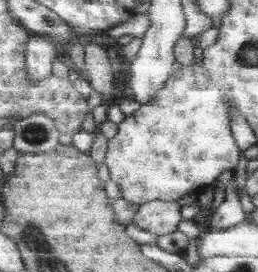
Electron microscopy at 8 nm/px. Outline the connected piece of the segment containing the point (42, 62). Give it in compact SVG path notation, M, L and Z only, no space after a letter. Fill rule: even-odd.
M31 35L26 44L26 68L32 80L43 80L53 72L53 62L61 48L47 36Z

